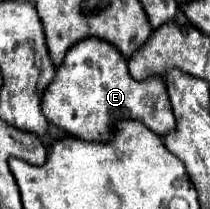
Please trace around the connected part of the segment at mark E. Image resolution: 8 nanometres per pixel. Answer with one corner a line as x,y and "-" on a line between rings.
82,39
68,49
52,83
44,91
42,113
50,123
84,141
110,139
112,123
118,119
138,119
160,137
170,133
176,125
164,79
132,79
124,55
104,43
104,39

